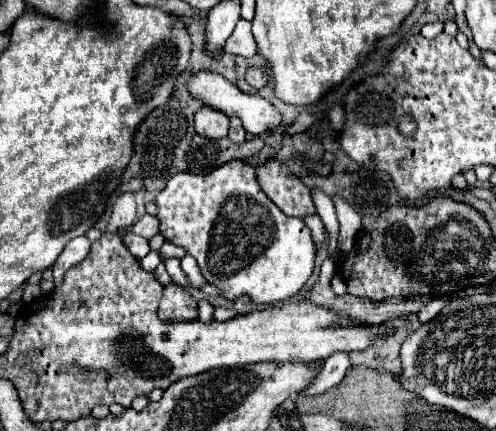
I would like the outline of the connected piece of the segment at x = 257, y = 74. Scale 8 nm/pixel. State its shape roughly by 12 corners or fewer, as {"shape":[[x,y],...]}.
{"shape":[[249,69],[245,79],[255,89],[265,87],[269,75],[265,69]]}

